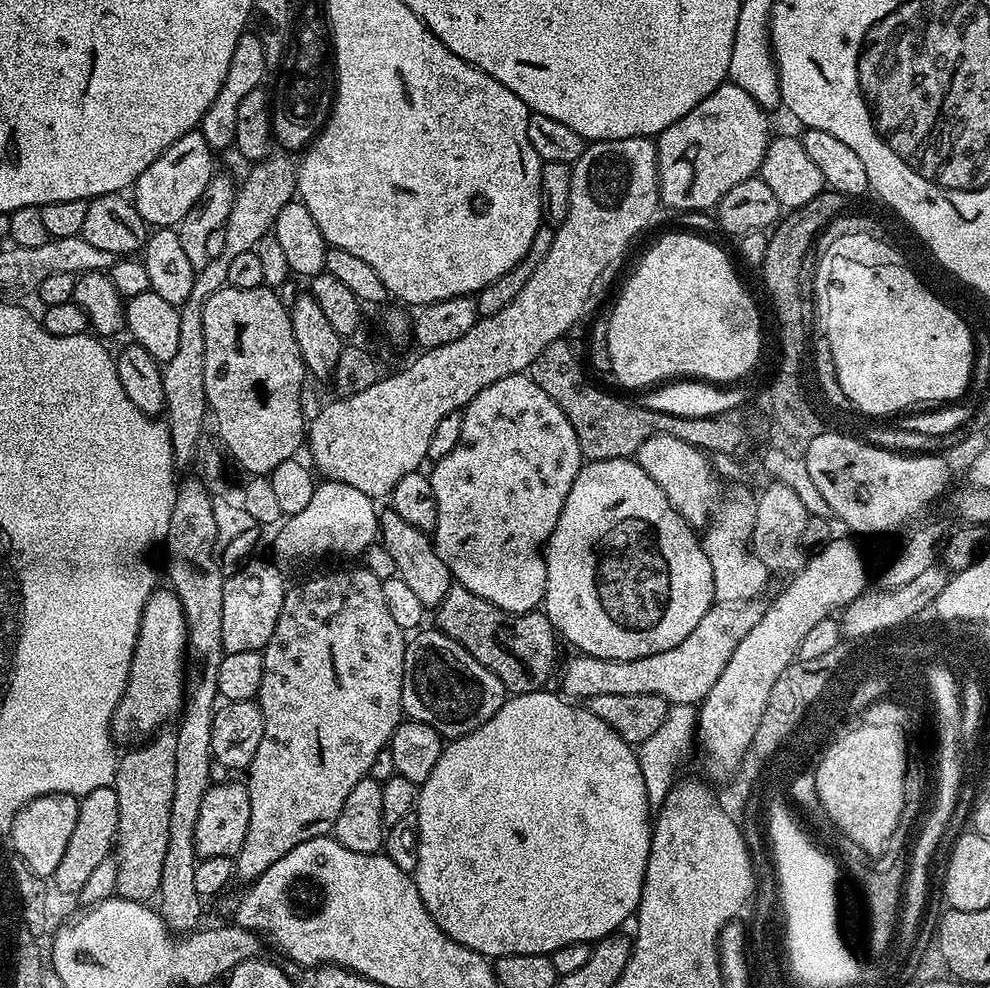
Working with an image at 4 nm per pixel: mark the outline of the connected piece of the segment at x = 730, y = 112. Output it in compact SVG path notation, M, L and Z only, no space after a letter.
M725 82L718 86L718 90L714 90L714 94L710 94L702 102L698 102L698 106L694 106L694 110L690 110L690 114L686 114L682 118L678 118L678 122L674 122L667 128L665 132L661 132L655 137L656 146L656 165L658 166L658 186L660 187L660 203L666 209L677 208L677 213L699 212L701 210L715 209L716 203L722 198L722 194L726 194L726 190L738 186L738 182L746 182L753 179L759 173L764 155L768 149L768 141L770 133L768 133L768 116L769 113L762 106L758 106L758 102L754 102L754 98L750 98L750 94L746 94L746 90L742 90L742 86L731 82Z

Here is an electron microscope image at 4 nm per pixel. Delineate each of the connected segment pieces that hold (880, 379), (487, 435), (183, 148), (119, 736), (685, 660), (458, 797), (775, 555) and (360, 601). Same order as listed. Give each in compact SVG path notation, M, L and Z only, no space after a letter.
M847 237L841 238L840 244L832 247L832 252L824 256L824 268L818 276L830 277L830 291L822 297L824 304L824 332L828 335L827 351L832 354L832 365L836 368L838 382L848 399L849 405L868 416L888 416L891 412L903 413L905 410L915 409L918 406L928 406L931 400L942 400L938 402L956 402L960 395L973 383L973 359L974 359L974 332L968 329L968 324L948 304L943 304L900 259L901 253L888 252L888 248L879 244L877 240L869 237Z
M523 372L506 378L498 378L498 382L490 382L490 386L486 386L486 390L479 392L462 409L462 415L464 418L462 438L458 442L458 446L454 446L454 450L450 450L450 454L446 454L446 458L437 460L431 465L430 479L434 486L434 498L438 498L438 522L434 533L436 553L438 558L442 558L442 562L446 562L453 581L462 585L466 590L470 590L470 594L478 594L478 598L486 598L486 602L507 612L517 614L535 612L543 605L546 590L545 545L547 545L550 534L554 534L554 526L558 526L558 518L562 514L562 506L566 506L570 486L582 467L578 434L574 434L574 426L570 426L566 414L562 414L562 410L554 402L554 398L550 398L550 394L546 394L546 390L542 390L542 386L538 386L538 382L534 382L531 375Z
M199 130L182 134L178 142L171 144L161 156L136 179L134 185L134 203L138 214L142 214L144 223L156 228L170 228L179 225L182 218L202 198L202 190L211 182L214 153L206 138Z
M171 590L153 592L142 614L128 685L112 719L112 734L117 741L143 741L161 731L167 720L175 721L181 715L186 704L184 652L186 656L189 648L188 627L180 599Z
M759 599L747 600L741 604L713 603L712 609L702 614L702 622L678 642L678 646L670 646L670 650L662 650L662 654L646 654L646 658L633 660L607 660L583 654L572 654L564 664L564 673L560 676L563 695L576 702L587 702L594 694L654 694L668 701L669 705L699 705L710 694L710 686L718 682L722 670L726 670L726 662L730 662L730 654L738 647L738 642L750 634L750 630L758 623L758 618L765 610Z
M548 691L509 695L504 705L486 722L482 722L478 730L449 739L434 770L430 770L430 778L426 778L426 782L418 788L414 809L420 831L418 866L414 873L418 894L430 918L434 918L437 926L454 938L454 942L489 958L510 954L551 956L554 950L562 946L598 941L623 929L620 927L633 919L636 907L640 905L652 841L652 824L646 785L642 783L642 770L638 766L633 745L614 734L614 730L610 730L602 718L594 718L586 706Z
M769 483L764 493L756 496L756 521L752 531L752 553L766 566L769 573L788 572L795 574L804 566L806 549L802 544L802 530L806 530L808 511L802 506L798 494L790 490L790 486Z
M363 566L357 568L344 568L341 572L328 572L325 576L316 576L313 580L308 580L305 584L300 584L297 588L289 587L284 593L284 601L282 602L282 614L278 614L278 626L274 626L274 634L270 638L270 642L262 650L264 658L264 669L262 670L262 682L258 695L258 703L262 710L262 718L264 719L264 737L262 742L258 742L258 750L254 754L254 758L249 762L246 769L246 783L248 793L250 794L250 826L246 830L246 838L242 842L238 855L235 857L236 871L242 877L245 876L245 881L251 882L257 876L262 875L270 866L274 866L274 862L278 862L278 858L282 858L282 854L290 854L290 850L294 850L294 846L298 846L307 840L313 840L319 836L329 835L335 829L338 822L338 814L342 814L342 806L346 803L346 798L350 794L350 790L354 790L354 786L358 786L358 782L364 776L371 773L374 766L374 758L378 758L380 752L385 751L386 745L392 739L394 730L402 722L402 678L404 677L404 649L406 647L406 632L405 629L398 626L398 622L394 622L393 616L390 614L390 609L386 606L386 597L382 595L382 586L384 581L374 578L374 574L370 574L370 570Z

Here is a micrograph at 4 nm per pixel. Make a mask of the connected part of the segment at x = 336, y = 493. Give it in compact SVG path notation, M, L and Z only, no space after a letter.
M324 480L317 483L310 503L301 513L287 517L274 538L274 557L281 565L288 562L300 562L312 558L320 558L328 554L340 556L360 556L365 549L377 541L379 537L379 513L374 506L373 497L363 494L349 483L337 480Z

